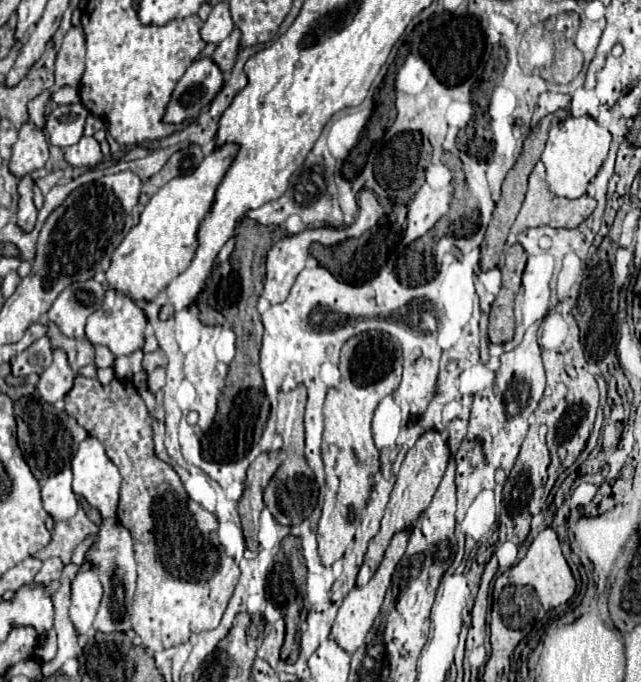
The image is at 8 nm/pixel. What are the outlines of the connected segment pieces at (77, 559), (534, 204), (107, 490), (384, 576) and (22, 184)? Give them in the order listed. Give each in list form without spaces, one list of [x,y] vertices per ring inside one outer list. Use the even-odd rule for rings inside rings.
[[[93,534],[88,536],[82,543],[80,543],[72,554],[71,562],[77,565],[82,564],[86,552],[95,543],[96,540],[97,534]]]
[[[537,162],[535,168],[533,168],[533,172],[531,172],[531,176],[529,176],[529,188],[527,188],[525,202],[523,202],[523,206],[519,210],[519,216],[517,216],[517,220],[515,220],[515,224],[513,224],[511,230],[515,234],[519,234],[519,232],[523,232],[527,228],[535,228],[535,226],[575,228],[575,226],[579,226],[583,220],[587,220],[593,214],[595,206],[597,206],[595,198],[591,198],[587,194],[581,196],[581,198],[577,198],[577,200],[567,200],[567,198],[559,198],[559,196],[551,194],[549,188],[547,188],[547,180],[545,180],[545,166],[541,162]]]
[[[87,436],[81,442],[71,466],[73,466],[73,492],[77,496],[83,496],[93,508],[97,508],[103,518],[113,518],[117,512],[117,504],[119,504],[121,474],[119,474],[119,468],[105,454],[103,444],[97,438]]]
[[[399,532],[393,536],[387,552],[385,552],[385,558],[381,562],[381,566],[377,568],[375,576],[371,578],[371,582],[363,588],[355,588],[349,592],[349,596],[343,600],[341,608],[339,608],[339,614],[335,618],[335,624],[333,624],[333,632],[331,632],[331,638],[347,652],[347,654],[355,654],[357,648],[365,642],[365,636],[367,632],[371,630],[373,626],[373,620],[377,618],[379,610],[381,610],[381,604],[383,604],[383,598],[385,598],[385,592],[391,584],[391,576],[395,572],[401,556],[405,554],[405,546],[407,546],[407,538],[409,538],[409,532]]]
[[[29,174],[19,178],[19,212],[15,220],[23,230],[31,230],[37,220],[37,208],[33,204],[33,180]]]

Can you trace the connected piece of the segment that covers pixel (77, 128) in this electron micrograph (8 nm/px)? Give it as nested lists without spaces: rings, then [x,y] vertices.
[[[69,104],[69,106],[57,106],[45,122],[45,130],[51,138],[53,146],[67,148],[79,142],[83,136],[83,124],[87,118],[87,108],[83,104]]]

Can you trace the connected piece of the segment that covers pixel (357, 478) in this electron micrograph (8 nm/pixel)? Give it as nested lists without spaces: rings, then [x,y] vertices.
[[[363,332],[345,342],[339,360],[341,382],[329,390],[325,398],[325,432],[321,456],[325,462],[327,488],[335,492],[335,506],[319,520],[317,540],[323,566],[331,566],[339,560],[355,536],[357,512],[367,506],[369,492],[373,488],[373,476],[379,472],[379,450],[373,442],[371,418],[383,396],[391,394],[401,380],[401,360],[381,332]]]

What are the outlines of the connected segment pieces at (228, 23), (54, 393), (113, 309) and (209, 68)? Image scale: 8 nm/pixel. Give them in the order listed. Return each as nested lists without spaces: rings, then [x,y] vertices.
[[[219,2],[219,4],[213,6],[213,12],[205,20],[205,26],[201,28],[201,36],[203,36],[205,42],[219,44],[221,40],[225,40],[231,34],[233,28],[235,26],[233,26],[233,20],[231,20],[229,4],[227,2]]]
[[[53,348],[53,364],[39,378],[39,392],[47,402],[63,398],[75,380],[75,372],[69,368],[67,352],[63,348]]]
[[[105,288],[105,298],[103,298],[103,306],[93,312],[87,318],[87,328],[85,328],[85,336],[93,346],[107,346],[111,350],[111,354],[115,358],[125,356],[125,354],[133,354],[135,350],[143,347],[143,330],[145,330],[147,318],[143,314],[143,310],[127,296],[121,296],[119,292]]]
[[[199,58],[177,82],[163,120],[181,124],[187,118],[197,118],[199,112],[219,94],[221,88],[223,72],[215,64],[215,60]]]

